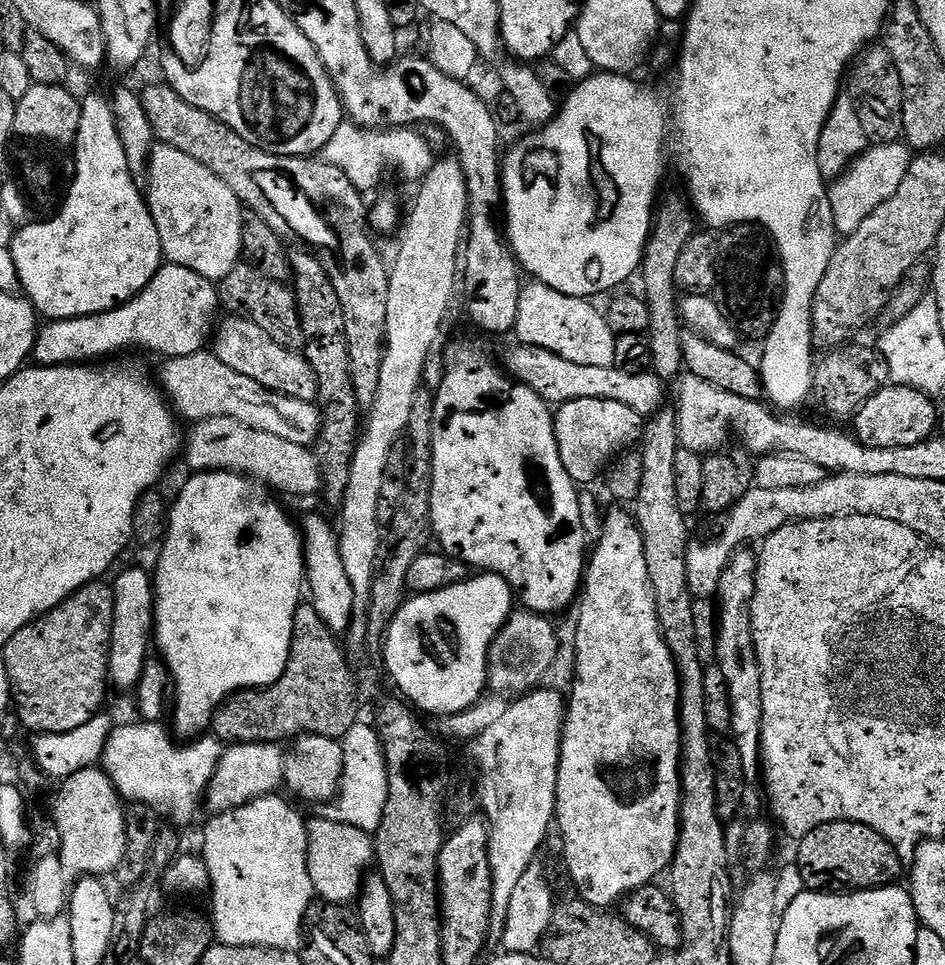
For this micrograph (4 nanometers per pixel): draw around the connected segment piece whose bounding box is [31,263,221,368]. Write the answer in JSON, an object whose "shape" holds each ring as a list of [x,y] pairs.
{"shape":[[[165,263],[137,296],[130,298],[125,304],[119,304],[117,308],[78,318],[48,320],[45,328],[43,325],[36,333],[36,345],[31,359],[37,365],[49,368],[59,364],[100,362],[105,358],[115,357],[112,356],[115,352],[124,352],[127,348],[141,348],[144,352],[161,352],[161,357],[164,358],[189,356],[195,352],[205,351],[218,320],[216,312],[220,311],[220,293],[213,281],[194,274],[194,270],[186,270],[186,266]]]}

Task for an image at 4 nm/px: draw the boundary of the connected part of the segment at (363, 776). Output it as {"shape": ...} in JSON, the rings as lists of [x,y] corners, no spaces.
{"shape":[[[358,722],[344,735],[344,767],[340,777],[340,791],[336,799],[323,805],[323,819],[342,822],[346,826],[354,826],[363,832],[374,834],[382,822],[382,814],[386,810],[390,797],[387,784],[387,762],[381,748],[379,734],[371,723]]]}

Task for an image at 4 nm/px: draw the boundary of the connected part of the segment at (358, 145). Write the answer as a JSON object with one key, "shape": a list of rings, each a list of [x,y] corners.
{"shape":[[[345,122],[334,130],[334,138],[326,142],[322,158],[330,166],[338,166],[350,182],[361,194],[369,194],[380,184],[380,179],[388,172],[388,167],[396,168],[396,172],[404,180],[419,182],[426,174],[430,174],[434,163],[434,149],[425,142],[419,131],[407,128],[381,130],[378,128],[359,128],[351,122]]]}

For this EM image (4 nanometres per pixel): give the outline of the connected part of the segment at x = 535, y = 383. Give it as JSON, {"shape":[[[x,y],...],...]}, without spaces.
{"shape":[[[515,345],[515,349],[506,356],[505,369],[519,383],[530,386],[552,406],[559,406],[579,398],[602,398],[606,401],[621,402],[643,416],[653,415],[663,404],[665,385],[655,372],[649,370],[642,374],[626,374],[615,365],[581,366],[568,362],[560,355],[528,345]]]}

